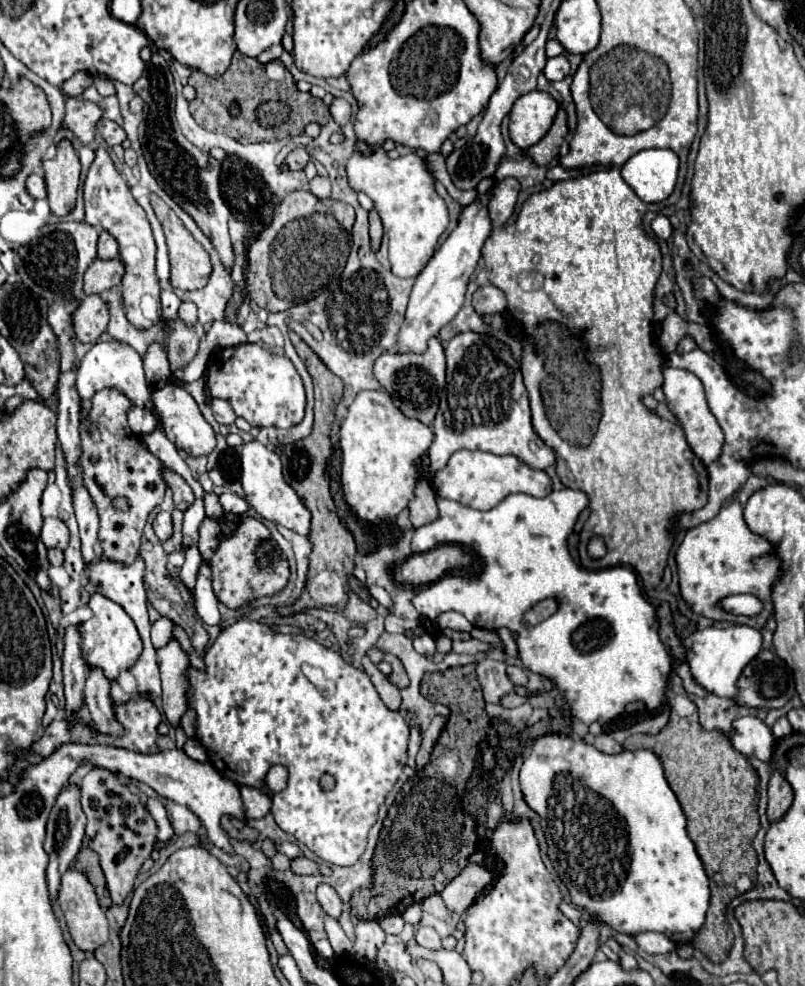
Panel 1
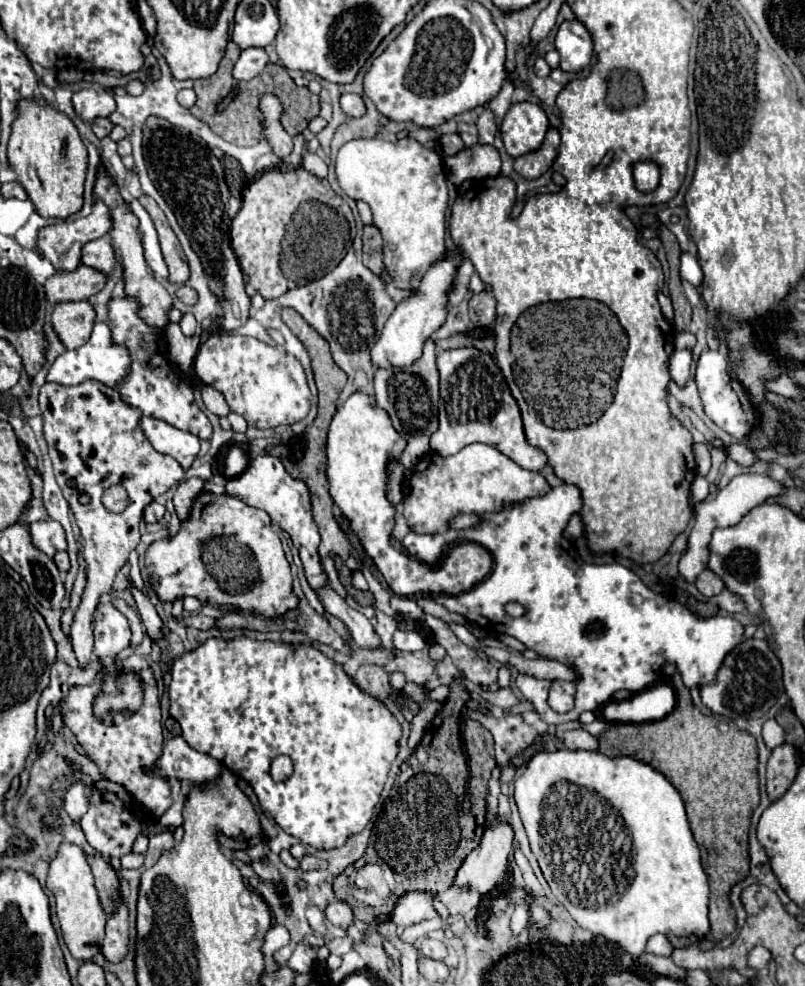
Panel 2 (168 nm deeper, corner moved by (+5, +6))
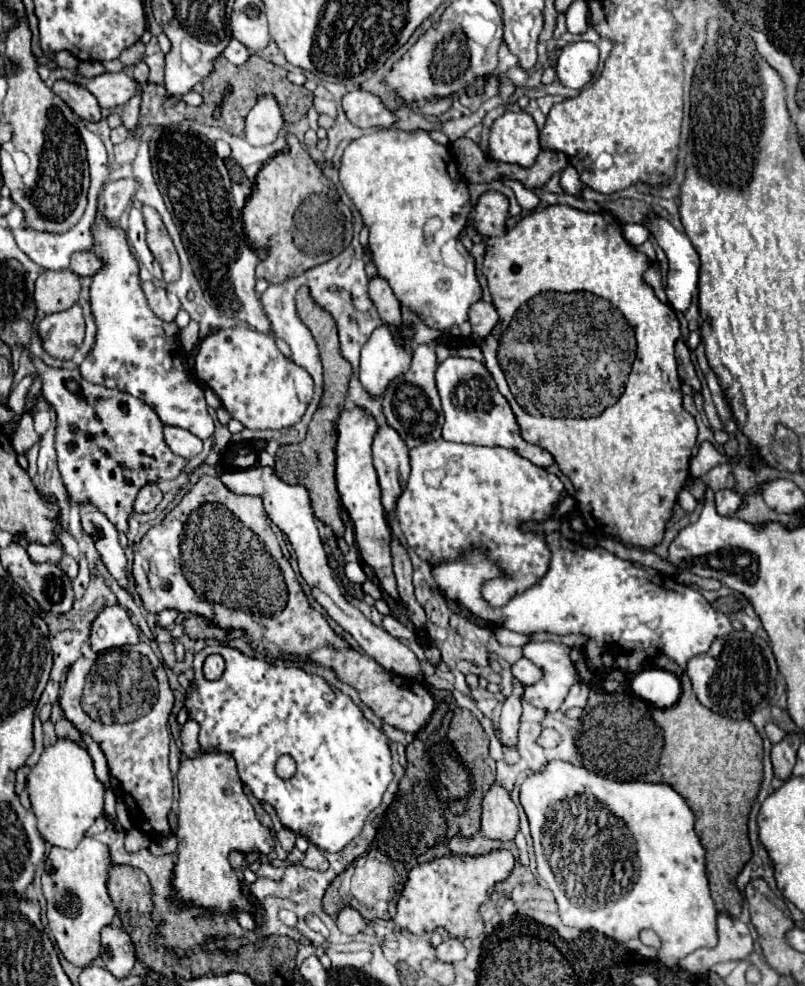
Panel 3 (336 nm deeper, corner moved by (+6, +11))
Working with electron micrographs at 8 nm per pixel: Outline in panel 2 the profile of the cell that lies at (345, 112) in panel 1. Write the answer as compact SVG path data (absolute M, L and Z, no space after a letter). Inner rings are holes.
M342 93L340 105L342 105L342 111L344 111L348 117L362 117L364 111L366 111L362 97L360 97L360 95L352 95L352 93Z

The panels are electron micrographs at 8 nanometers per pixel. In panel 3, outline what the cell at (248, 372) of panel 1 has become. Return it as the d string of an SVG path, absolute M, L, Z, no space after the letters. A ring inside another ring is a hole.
M247 326L227 328L207 336L195 356L195 374L219 396L229 416L251 430L289 428L297 424L313 396L309 372L285 358L273 336Z

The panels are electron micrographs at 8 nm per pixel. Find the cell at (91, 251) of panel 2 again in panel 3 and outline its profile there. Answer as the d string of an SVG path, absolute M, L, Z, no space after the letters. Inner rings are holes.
M85 250L85 252L75 252L71 256L71 266L69 268L79 276L93 276L101 266L103 266L101 260L93 252Z

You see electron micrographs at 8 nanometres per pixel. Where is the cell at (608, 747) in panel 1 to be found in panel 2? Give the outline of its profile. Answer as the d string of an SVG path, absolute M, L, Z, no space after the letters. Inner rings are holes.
M582 727L574 729L574 731L566 731L562 735L562 741L564 741L564 747L568 747L568 749L586 749L586 751L598 749L598 739Z

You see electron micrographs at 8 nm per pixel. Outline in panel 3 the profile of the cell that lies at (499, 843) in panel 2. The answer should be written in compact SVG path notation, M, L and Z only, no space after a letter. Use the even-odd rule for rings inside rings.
M493 782L483 798L481 830L485 836L499 840L513 840L515 832L519 830L517 806L513 804L509 790L499 782Z

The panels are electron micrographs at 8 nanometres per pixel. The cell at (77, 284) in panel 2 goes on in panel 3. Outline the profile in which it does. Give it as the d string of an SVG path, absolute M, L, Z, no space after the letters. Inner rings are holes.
M47 270L39 274L35 282L35 306L43 314L55 314L71 308L79 298L79 276L75 276L71 270L53 272Z

